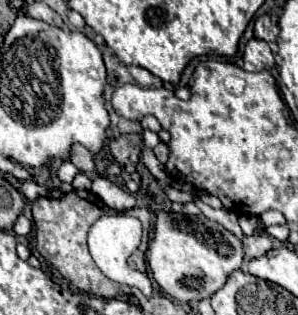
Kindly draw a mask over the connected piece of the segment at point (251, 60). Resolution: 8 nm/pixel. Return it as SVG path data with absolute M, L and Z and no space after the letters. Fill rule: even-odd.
M251 39L245 47L243 53L243 69L245 71L263 71L263 69L273 69L275 67L275 57L269 49L269 43L261 39Z

